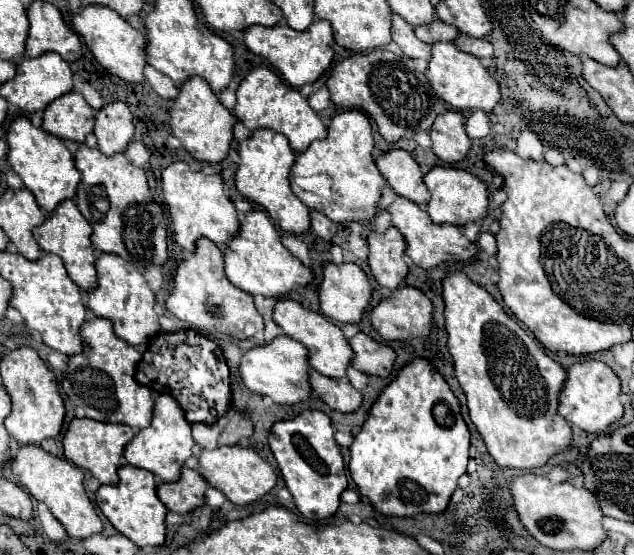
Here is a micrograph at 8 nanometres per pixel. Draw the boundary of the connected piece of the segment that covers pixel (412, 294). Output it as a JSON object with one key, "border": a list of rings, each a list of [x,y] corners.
{"border":[[[400,286],[390,298],[380,300],[370,310],[370,324],[384,340],[410,340],[416,336],[426,336],[432,328],[432,302],[412,286]]]}

